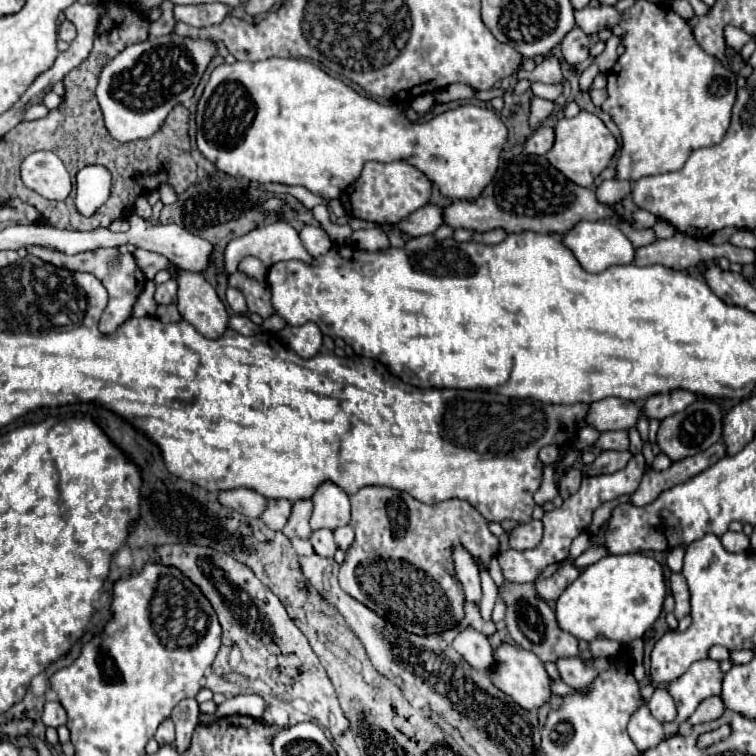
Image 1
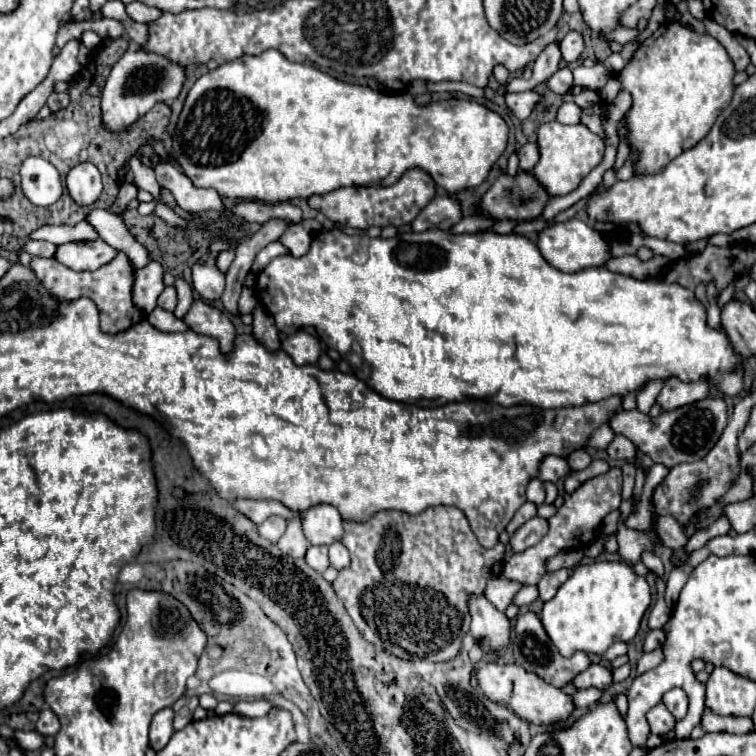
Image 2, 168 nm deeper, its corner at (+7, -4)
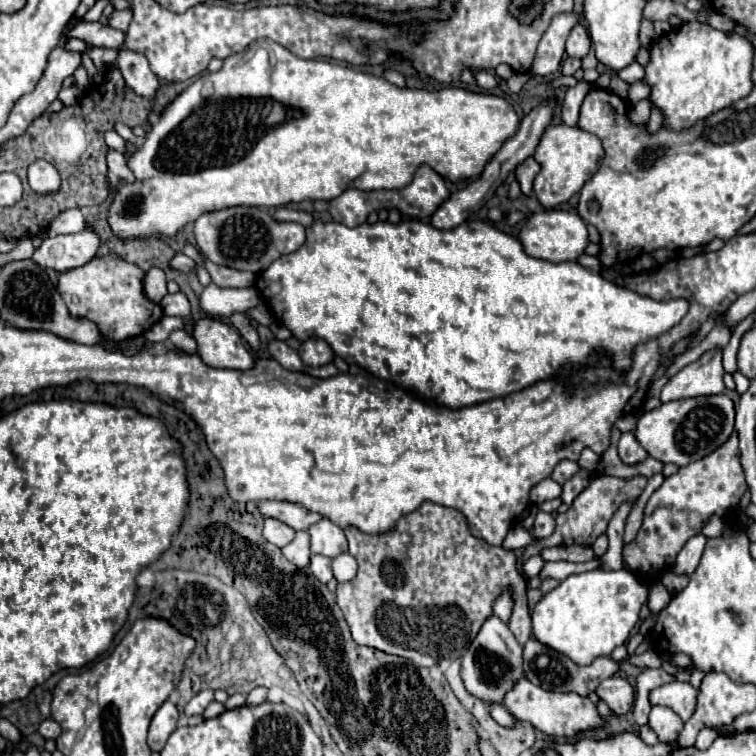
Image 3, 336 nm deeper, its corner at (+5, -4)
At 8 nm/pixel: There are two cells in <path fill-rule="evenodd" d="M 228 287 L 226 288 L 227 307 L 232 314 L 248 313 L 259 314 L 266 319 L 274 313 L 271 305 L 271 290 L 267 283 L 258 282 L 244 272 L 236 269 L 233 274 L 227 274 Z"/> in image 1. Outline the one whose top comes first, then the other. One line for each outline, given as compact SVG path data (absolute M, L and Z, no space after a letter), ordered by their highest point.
M239 269L233 274L227 274L227 279L228 287L238 289L243 294L249 313L256 312L263 319L275 313L271 305L271 290L267 283L258 282Z
M226 288L226 301L227 307L232 314L243 314L247 315L249 313L248 307L246 305L246 299L243 294L240 293L240 290L234 288Z

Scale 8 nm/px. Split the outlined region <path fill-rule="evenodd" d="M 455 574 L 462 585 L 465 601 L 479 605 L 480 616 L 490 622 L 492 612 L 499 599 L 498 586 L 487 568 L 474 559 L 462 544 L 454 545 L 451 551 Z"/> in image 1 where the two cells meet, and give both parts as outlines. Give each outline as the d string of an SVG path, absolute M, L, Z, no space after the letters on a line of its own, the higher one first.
M462 544L454 545L451 557L455 567L455 574L460 585L462 585L463 594L465 594L465 601L480 605L482 590L477 567L478 560L474 559Z
M481 562L477 563L477 567L481 578L480 587L482 590L482 599L479 605L480 616L482 616L483 620L490 622L492 620L493 608L496 606L496 600L499 599L498 586L490 576L490 572L488 572L487 568Z

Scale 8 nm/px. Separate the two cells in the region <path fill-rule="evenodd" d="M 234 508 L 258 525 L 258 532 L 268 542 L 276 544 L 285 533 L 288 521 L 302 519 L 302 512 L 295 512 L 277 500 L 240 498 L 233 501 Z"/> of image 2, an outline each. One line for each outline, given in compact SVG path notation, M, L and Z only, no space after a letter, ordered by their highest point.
M240 498L233 501L234 508L247 516L249 520L253 521L255 525L261 524L267 518L275 515L279 516L286 521L291 521L293 518L302 519L302 512L295 512L287 508L282 502L277 500L255 500Z
M273 515L258 525L259 535L262 538L266 538L268 542L276 544L281 536L283 536L283 533L285 533L287 523L288 521L285 519Z

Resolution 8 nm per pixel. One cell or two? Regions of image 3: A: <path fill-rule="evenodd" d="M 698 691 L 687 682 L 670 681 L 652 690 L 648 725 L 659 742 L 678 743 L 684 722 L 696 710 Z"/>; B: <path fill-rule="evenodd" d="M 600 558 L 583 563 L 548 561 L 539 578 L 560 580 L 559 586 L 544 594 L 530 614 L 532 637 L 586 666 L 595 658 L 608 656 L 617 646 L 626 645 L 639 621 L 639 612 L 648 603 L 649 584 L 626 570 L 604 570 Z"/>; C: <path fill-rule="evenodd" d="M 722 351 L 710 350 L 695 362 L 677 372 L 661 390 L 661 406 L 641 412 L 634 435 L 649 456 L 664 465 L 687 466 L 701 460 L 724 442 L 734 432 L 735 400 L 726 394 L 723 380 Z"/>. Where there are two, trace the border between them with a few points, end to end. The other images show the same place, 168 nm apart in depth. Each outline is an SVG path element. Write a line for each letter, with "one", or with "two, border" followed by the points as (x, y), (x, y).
A: two, border (652, 705), (658, 704), (669, 707), (680, 717), (683, 723)
B: two, border (600, 568), (573, 573), (560, 581)
C: two, border (724, 392), (674, 399), (662, 403)

